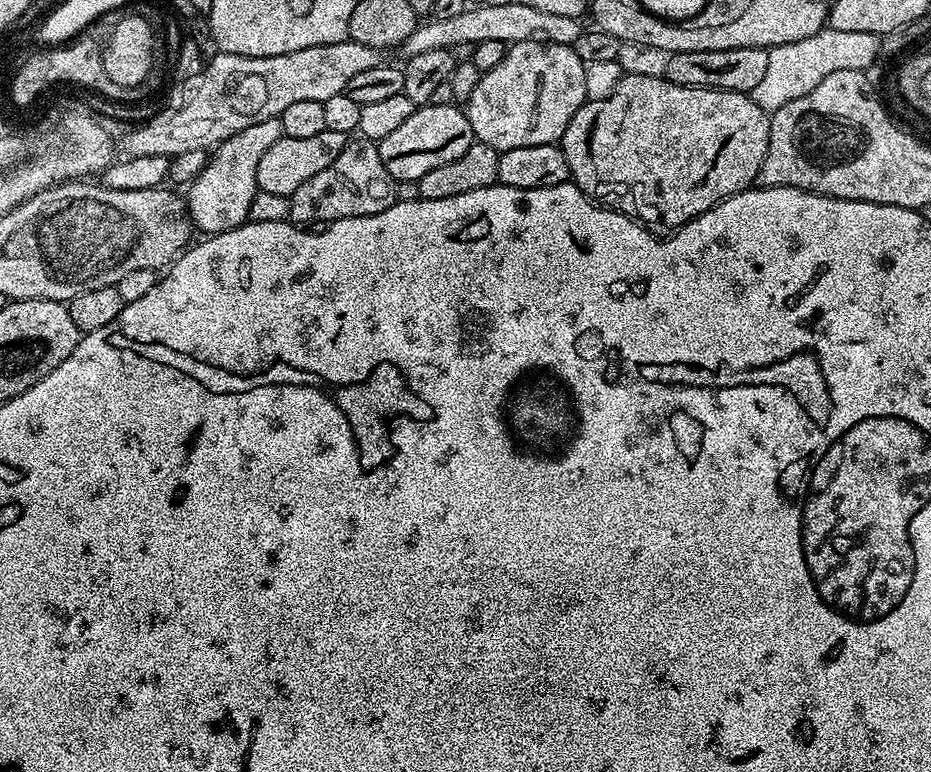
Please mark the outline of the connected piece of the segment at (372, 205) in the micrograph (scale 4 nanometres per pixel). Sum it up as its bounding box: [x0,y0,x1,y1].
[288,138,396,226]

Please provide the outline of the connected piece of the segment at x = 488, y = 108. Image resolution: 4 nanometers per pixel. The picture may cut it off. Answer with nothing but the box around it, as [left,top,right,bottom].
[466,38,589,152]

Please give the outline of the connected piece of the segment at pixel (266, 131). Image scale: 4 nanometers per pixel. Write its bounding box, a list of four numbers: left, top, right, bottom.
[186,119,283,234]

